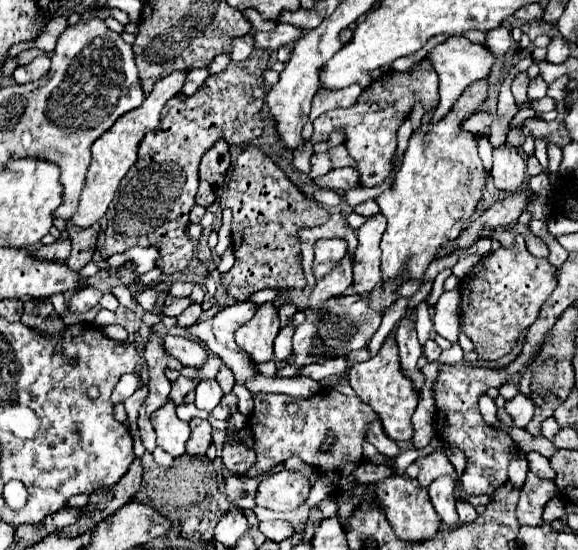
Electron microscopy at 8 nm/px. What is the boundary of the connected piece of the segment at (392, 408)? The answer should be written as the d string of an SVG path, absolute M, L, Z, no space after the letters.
M386 338L384 346L380 348L380 352L374 358L370 358L362 364L354 364L350 368L350 386L354 388L356 396L364 404L372 406L372 410L378 414L382 428L384 428L384 434L390 440L402 442L402 440L412 438L414 430L412 430L410 418L418 406L418 396L416 396L412 382L402 376L400 360L398 360L398 346L394 344L394 338Z

